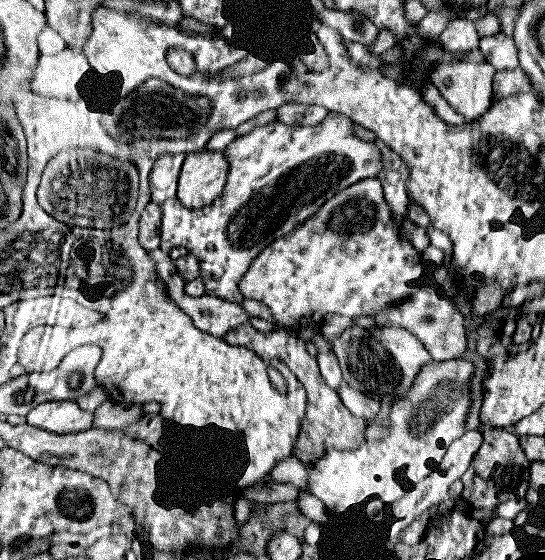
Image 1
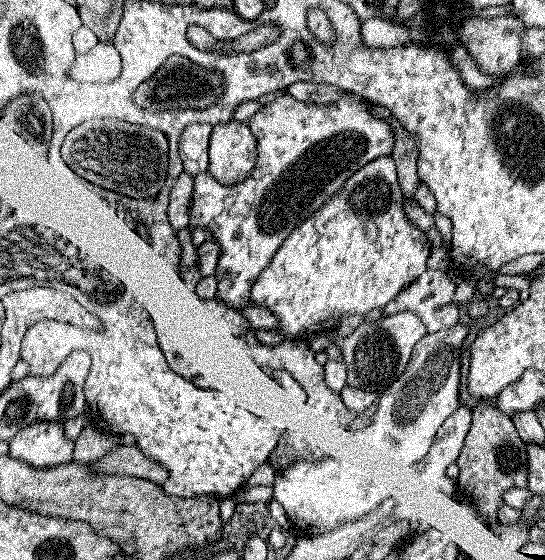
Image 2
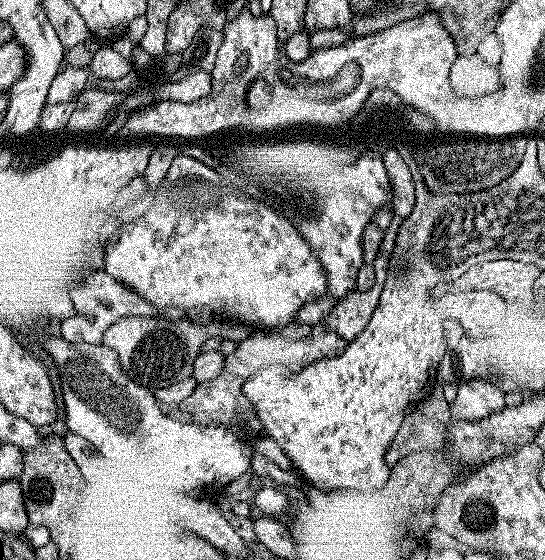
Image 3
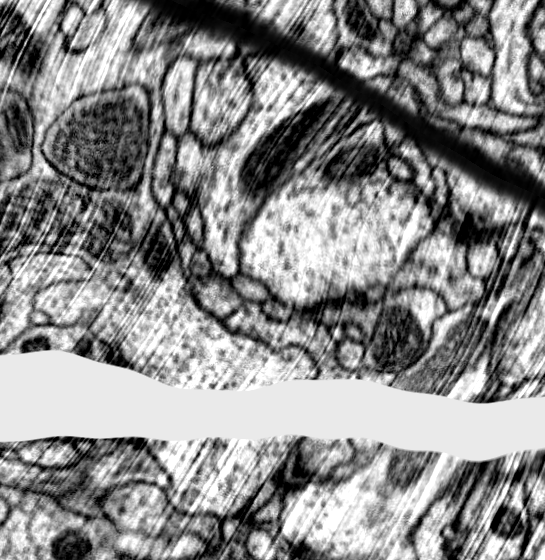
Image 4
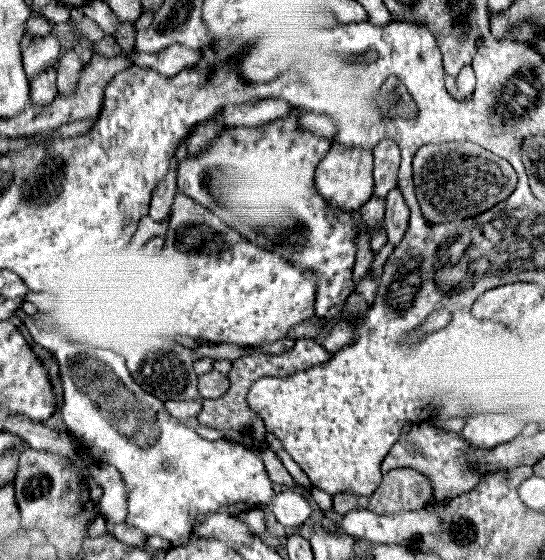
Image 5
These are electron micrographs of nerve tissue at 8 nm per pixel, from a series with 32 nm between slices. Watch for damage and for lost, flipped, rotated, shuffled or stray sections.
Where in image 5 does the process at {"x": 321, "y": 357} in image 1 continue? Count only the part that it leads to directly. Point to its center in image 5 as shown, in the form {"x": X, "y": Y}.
{"x": 210, "y": 387}

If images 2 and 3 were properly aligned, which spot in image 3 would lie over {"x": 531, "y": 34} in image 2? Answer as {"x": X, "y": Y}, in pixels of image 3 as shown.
{"x": 61, "y": 109}

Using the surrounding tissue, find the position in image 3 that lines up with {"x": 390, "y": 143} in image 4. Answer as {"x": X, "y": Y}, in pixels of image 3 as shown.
{"x": 158, "y": 179}

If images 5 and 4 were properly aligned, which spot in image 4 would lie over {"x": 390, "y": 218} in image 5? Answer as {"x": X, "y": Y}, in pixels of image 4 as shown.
{"x": 171, "y": 171}

